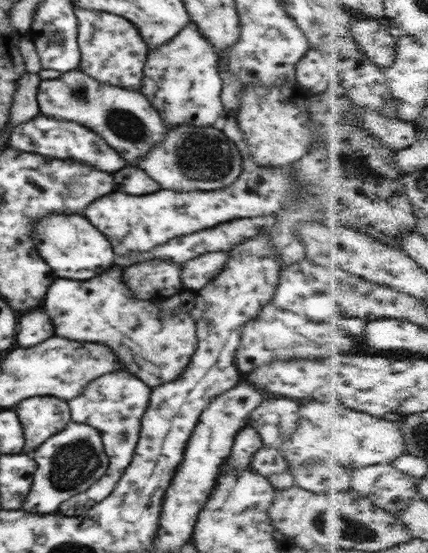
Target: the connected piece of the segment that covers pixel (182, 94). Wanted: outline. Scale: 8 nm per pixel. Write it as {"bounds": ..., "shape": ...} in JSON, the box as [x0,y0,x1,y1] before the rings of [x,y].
{"bounds":[139,21,225,128],"shape":[[[190,21],[175,37],[148,53],[139,91],[160,113],[164,125],[169,128],[181,124],[207,127],[212,126],[219,117],[225,117],[220,96],[220,57],[195,22]]]}

